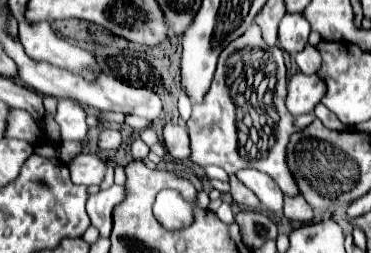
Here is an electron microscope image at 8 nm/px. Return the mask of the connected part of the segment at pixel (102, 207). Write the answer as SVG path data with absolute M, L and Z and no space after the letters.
M113 185L113 187L105 189L105 191L89 195L89 199L87 199L87 213L91 217L91 223L99 229L101 237L109 237L113 207L119 201L123 201L123 197L125 197L125 189L121 185Z

